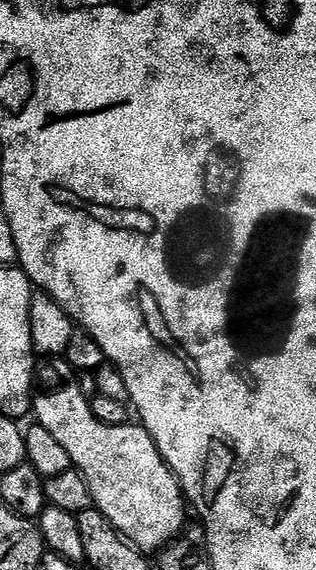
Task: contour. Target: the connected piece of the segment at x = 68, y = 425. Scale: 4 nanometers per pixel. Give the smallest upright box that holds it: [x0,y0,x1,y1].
[31,357,186,554]

